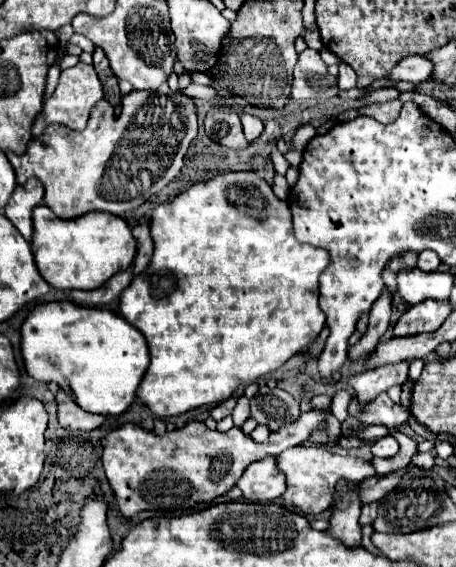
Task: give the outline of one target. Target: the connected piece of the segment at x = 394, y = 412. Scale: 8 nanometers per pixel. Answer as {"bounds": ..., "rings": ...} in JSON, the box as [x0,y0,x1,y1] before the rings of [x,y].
{"bounds":[348,394,408,428],"rings":[[[380,394],[374,402],[366,404],[364,408],[360,408],[358,402],[352,398],[350,400],[350,406],[348,406],[348,416],[354,416],[354,418],[358,418],[364,424],[370,424],[370,422],[386,422],[386,424],[382,424],[386,428],[398,428],[408,418],[406,410],[402,406],[394,404],[388,398],[388,394]]]}

